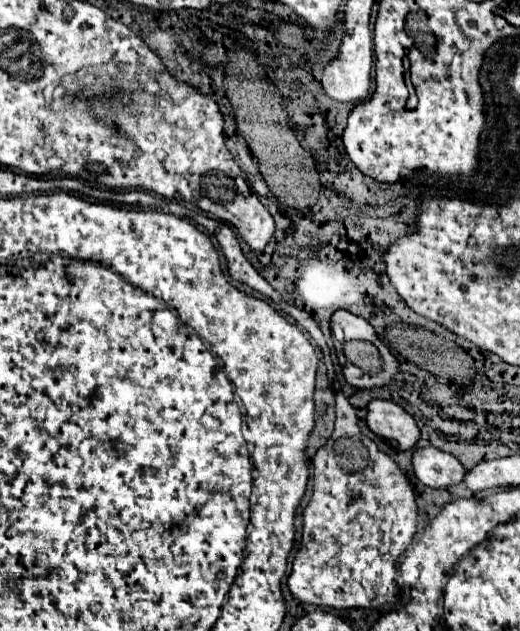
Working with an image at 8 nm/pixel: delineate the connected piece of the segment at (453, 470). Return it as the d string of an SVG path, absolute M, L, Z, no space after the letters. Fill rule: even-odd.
M432 445L414 449L412 467L416 479L428 487L458 485L462 483L466 473L462 463L454 455L444 453Z

